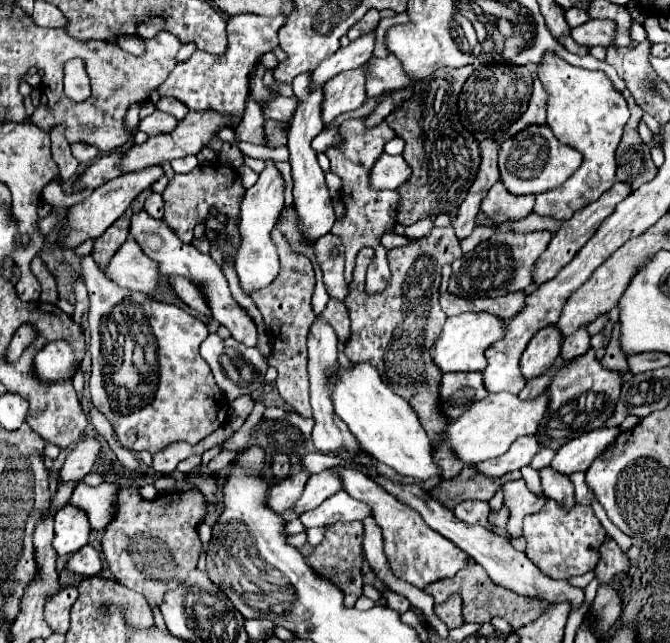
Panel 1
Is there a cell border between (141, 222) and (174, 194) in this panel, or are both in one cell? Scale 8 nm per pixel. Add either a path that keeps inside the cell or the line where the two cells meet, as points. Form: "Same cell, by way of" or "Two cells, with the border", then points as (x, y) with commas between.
Two cells, with the border (163, 219), (174, 231), (176, 231), (177, 236), (179, 236), (179, 238), (181, 239), (181, 242), (184, 242), (185, 244), (191, 243)

